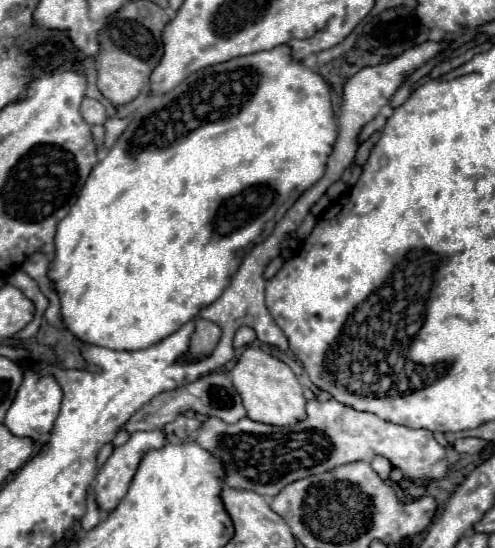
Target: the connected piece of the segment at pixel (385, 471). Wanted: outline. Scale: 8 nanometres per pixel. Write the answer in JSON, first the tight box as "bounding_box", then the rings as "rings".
{"bounding_box":[372,457,392,481],"rings":[[[376,457],[376,459],[372,461],[372,469],[380,475],[380,479],[382,479],[382,481],[388,481],[390,471],[392,471],[392,465],[390,465],[390,461],[388,461],[388,459],[384,459],[384,457]]]}

